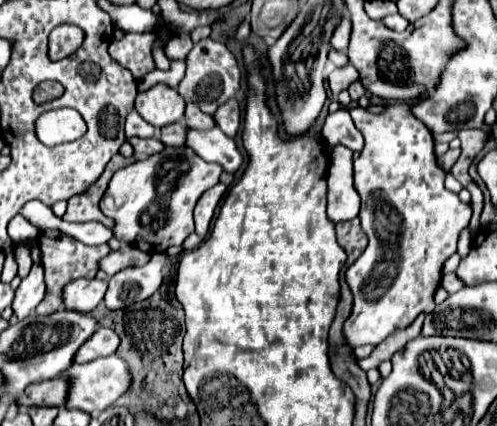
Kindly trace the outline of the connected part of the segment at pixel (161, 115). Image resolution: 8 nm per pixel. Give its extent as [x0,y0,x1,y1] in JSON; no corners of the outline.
[135,83,185,127]

